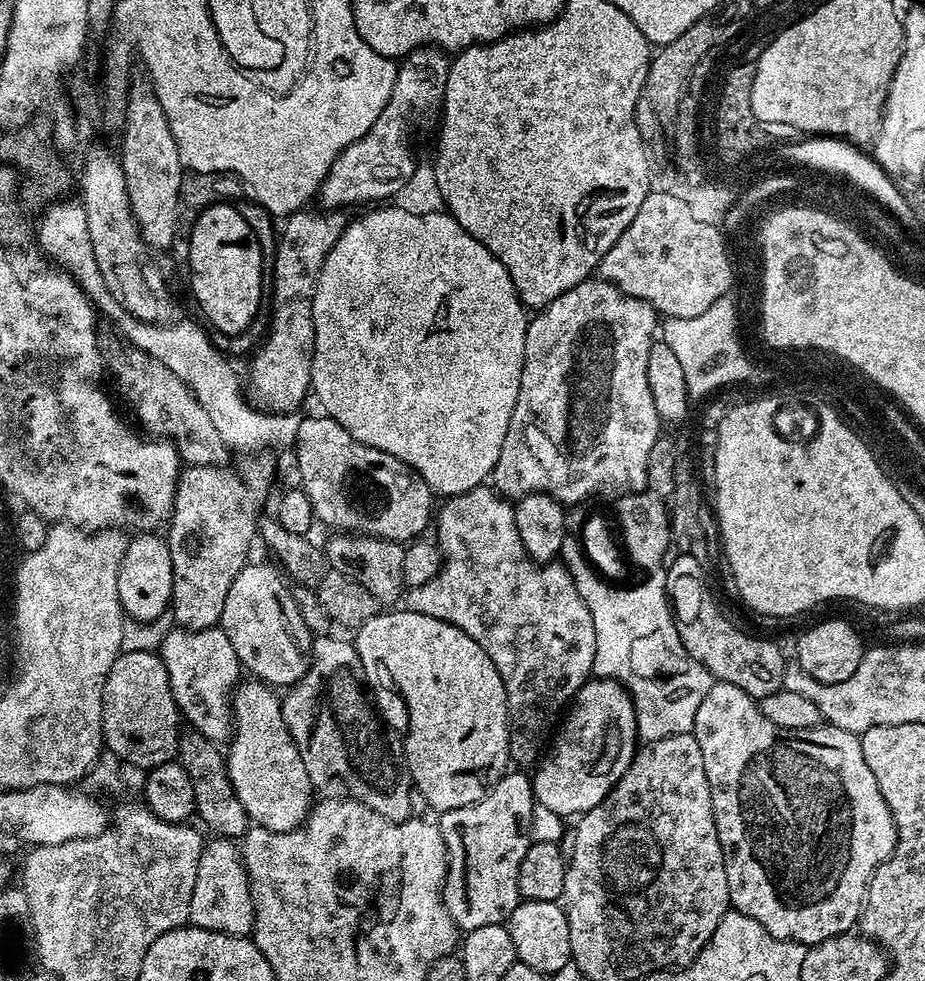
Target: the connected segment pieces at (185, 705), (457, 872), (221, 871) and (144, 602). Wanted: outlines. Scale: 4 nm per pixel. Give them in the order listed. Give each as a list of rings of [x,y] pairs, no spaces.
[[[179,626],[173,629],[173,632],[163,633],[158,645],[158,655],[164,661],[168,689],[172,692],[176,707],[181,717],[185,721],[189,720],[192,723],[189,725],[208,740],[227,741],[230,736],[230,697],[242,676],[238,654],[234,654],[234,646],[230,646],[230,640],[219,626],[197,632],[188,632]]]
[[[509,770],[478,802],[439,813],[438,827],[448,851],[448,872],[444,876],[442,895],[446,910],[461,933],[478,930],[478,926],[504,924],[520,905],[522,897],[518,890],[518,866],[522,866],[526,850],[534,843],[532,819],[537,806],[531,775],[524,770]]]
[[[212,838],[200,852],[194,874],[192,892],[188,896],[187,923],[194,928],[205,928],[231,936],[248,936],[252,930],[252,895],[248,890],[248,878],[233,841],[227,838]]]
[[[160,534],[131,537],[118,566],[118,602],[129,621],[148,624],[169,611],[172,602],[172,567],[167,539]]]

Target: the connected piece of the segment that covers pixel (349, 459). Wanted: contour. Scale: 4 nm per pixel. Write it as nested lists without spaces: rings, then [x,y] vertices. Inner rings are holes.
[[[326,414],[304,416],[298,426],[294,443],[296,450],[296,468],[300,471],[299,487],[310,498],[316,520],[336,532],[351,532],[365,536],[381,536],[383,540],[411,542],[421,535],[424,527],[429,527],[434,516],[434,493],[432,487],[414,471],[409,464],[403,464],[394,454],[366,446],[358,442],[350,430],[334,422]]]

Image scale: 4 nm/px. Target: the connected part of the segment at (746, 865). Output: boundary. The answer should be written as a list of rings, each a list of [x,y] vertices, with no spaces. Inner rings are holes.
[[[713,682],[706,698],[702,698],[702,706],[698,706],[692,732],[698,746],[702,746],[710,790],[720,784],[720,792],[716,792],[716,804],[712,809],[718,842],[724,851],[729,905],[735,911],[754,918],[754,922],[770,930],[774,938],[793,940],[805,946],[851,933],[864,911],[874,870],[878,870],[878,866],[886,862],[890,854],[894,854],[897,842],[896,833],[892,831],[896,822],[886,798],[882,796],[882,790],[878,788],[878,778],[874,778],[874,770],[870,770],[866,762],[859,735],[824,726],[824,736],[828,736],[828,740],[820,736],[820,727],[792,730],[788,738],[771,738],[772,749],[768,752],[767,766],[772,771],[772,812],[732,812],[728,788],[736,784],[736,760],[740,760],[740,764],[746,763],[746,738],[740,738],[746,736],[746,732],[732,732],[736,724],[744,724],[744,720],[736,720],[736,708],[732,708],[732,712],[716,712],[716,682]],[[818,742],[836,744],[836,752],[844,756],[844,764],[840,764],[836,756],[830,756],[830,762],[818,762],[818,758],[812,762],[810,746],[822,746]],[[852,816],[856,816],[855,827],[860,829],[854,830],[854,840],[822,840],[830,838],[826,834],[827,827],[843,825],[844,820]],[[883,820],[888,832],[864,832],[863,828],[872,828]]]

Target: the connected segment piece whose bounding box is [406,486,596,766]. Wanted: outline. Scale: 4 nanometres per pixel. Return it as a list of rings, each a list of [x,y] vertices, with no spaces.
[[[481,486],[479,488],[471,488],[457,496],[447,497],[443,503],[444,505],[442,505],[441,508],[439,505],[438,511],[434,516],[434,528],[436,524],[434,543],[436,547],[440,549],[440,555],[442,557],[440,572],[434,578],[430,578],[430,582],[426,582],[417,588],[407,589],[407,611],[426,614],[430,618],[438,618],[442,622],[450,622],[450,626],[458,626],[458,630],[470,634],[470,638],[474,638],[474,642],[478,642],[478,646],[482,646],[482,650],[486,650],[490,662],[494,662],[494,670],[498,670],[498,674],[506,686],[509,761],[516,766],[528,766],[524,764],[531,764],[531,766],[535,765],[545,754],[546,745],[549,743],[550,737],[557,727],[558,717],[569,707],[570,701],[592,676],[594,654],[596,653],[594,618],[590,614],[590,610],[586,606],[582,594],[579,593],[574,578],[563,563],[548,562],[541,566],[529,556],[518,532],[518,526],[514,522],[514,514],[516,513],[515,507],[513,507],[505,497],[501,496],[500,493],[496,491],[495,487]]]

